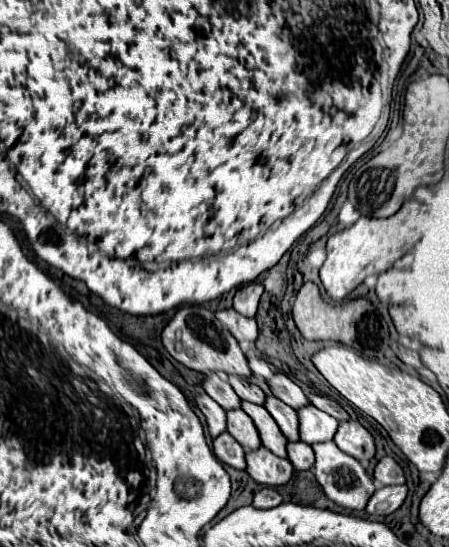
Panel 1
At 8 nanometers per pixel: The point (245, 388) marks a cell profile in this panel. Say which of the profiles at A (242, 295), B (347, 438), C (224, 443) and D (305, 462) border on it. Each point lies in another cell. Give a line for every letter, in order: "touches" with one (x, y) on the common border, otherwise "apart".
A: apart
B: apart
C: apart
D: apart

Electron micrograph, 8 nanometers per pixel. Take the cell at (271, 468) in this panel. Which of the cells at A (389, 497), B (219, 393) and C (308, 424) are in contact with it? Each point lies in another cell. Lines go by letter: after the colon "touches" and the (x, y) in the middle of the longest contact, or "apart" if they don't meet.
A: apart
B: apart
C: apart

